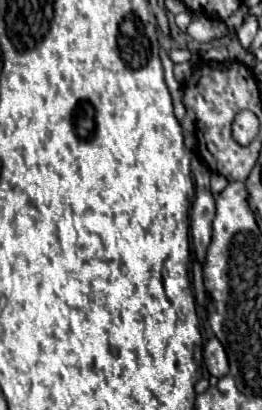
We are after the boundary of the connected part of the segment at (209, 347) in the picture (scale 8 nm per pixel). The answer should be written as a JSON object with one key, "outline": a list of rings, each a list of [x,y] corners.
{"outline":[[[211,337],[204,345],[203,351],[204,363],[207,370],[221,378],[225,374],[229,374],[229,364],[227,364],[227,358],[225,358],[225,352],[223,352],[223,346],[219,344],[219,340],[216,337]]]}

